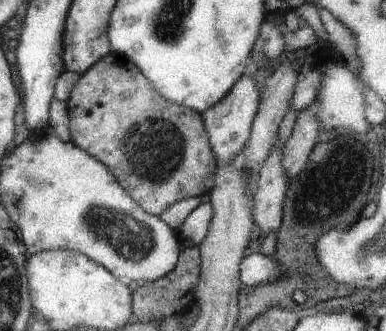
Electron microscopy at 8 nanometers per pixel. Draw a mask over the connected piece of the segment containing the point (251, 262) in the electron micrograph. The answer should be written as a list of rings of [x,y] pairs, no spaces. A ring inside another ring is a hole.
[[[260,253],[248,254],[239,266],[239,279],[246,286],[264,284],[277,279],[284,270],[271,256],[270,258]]]

